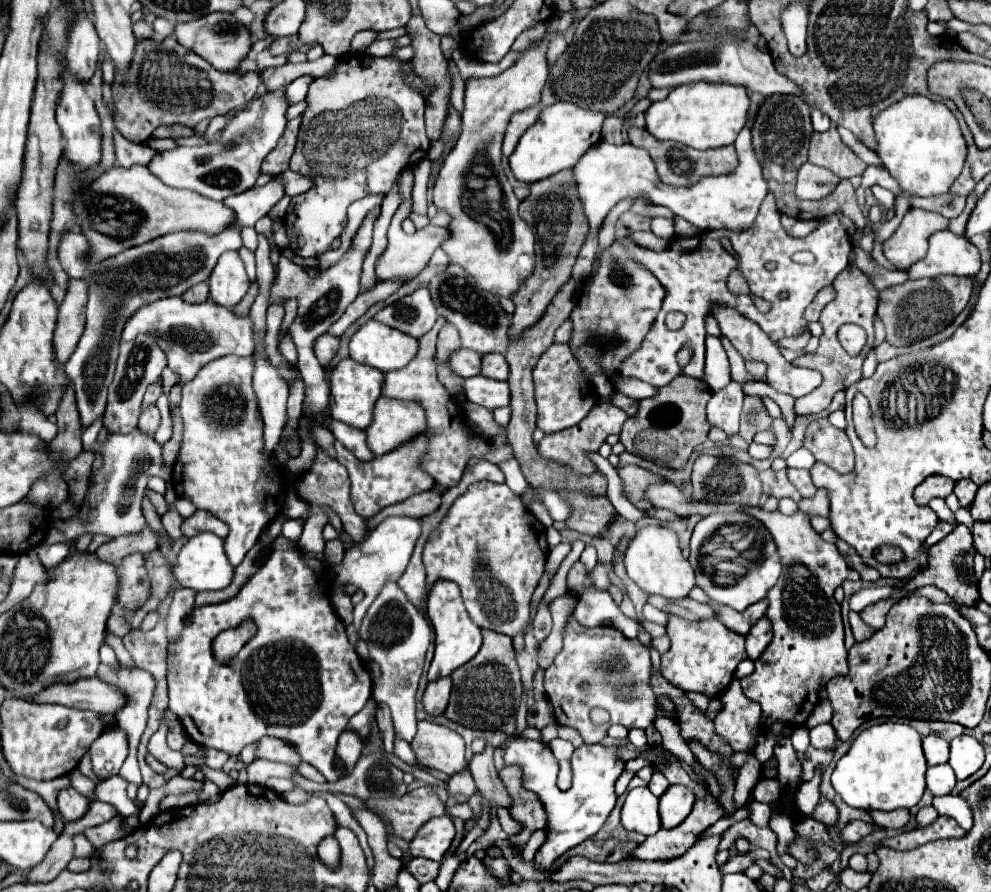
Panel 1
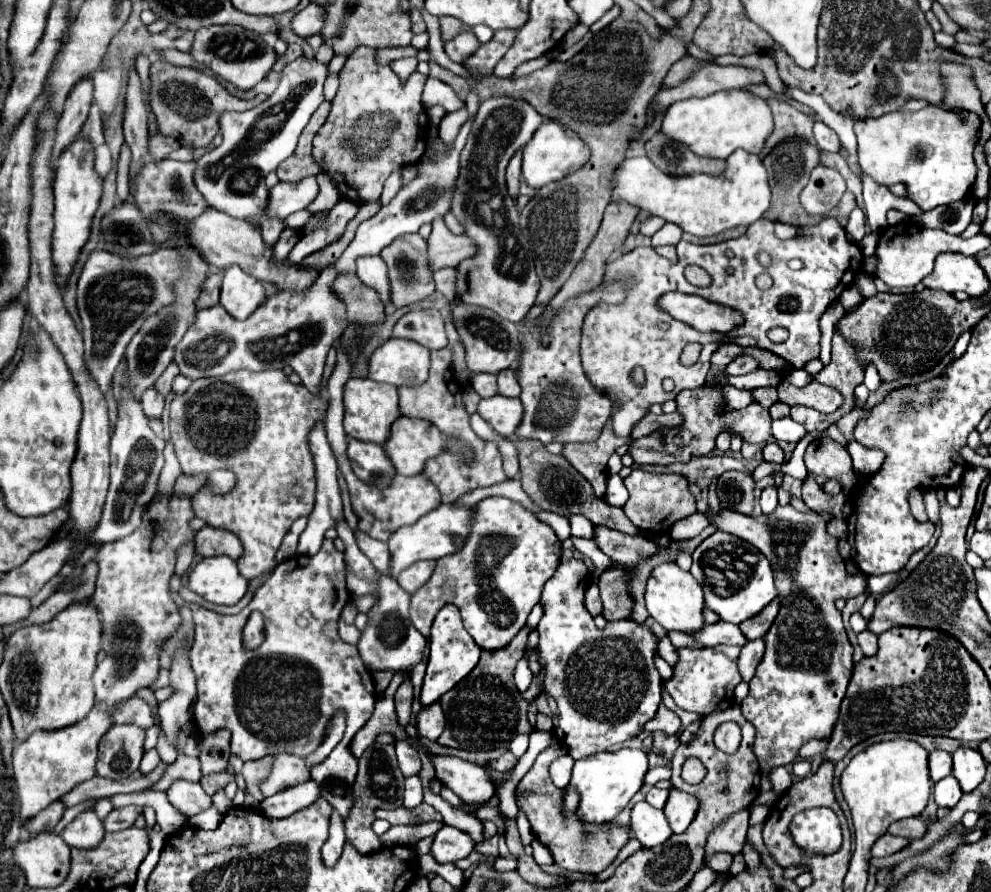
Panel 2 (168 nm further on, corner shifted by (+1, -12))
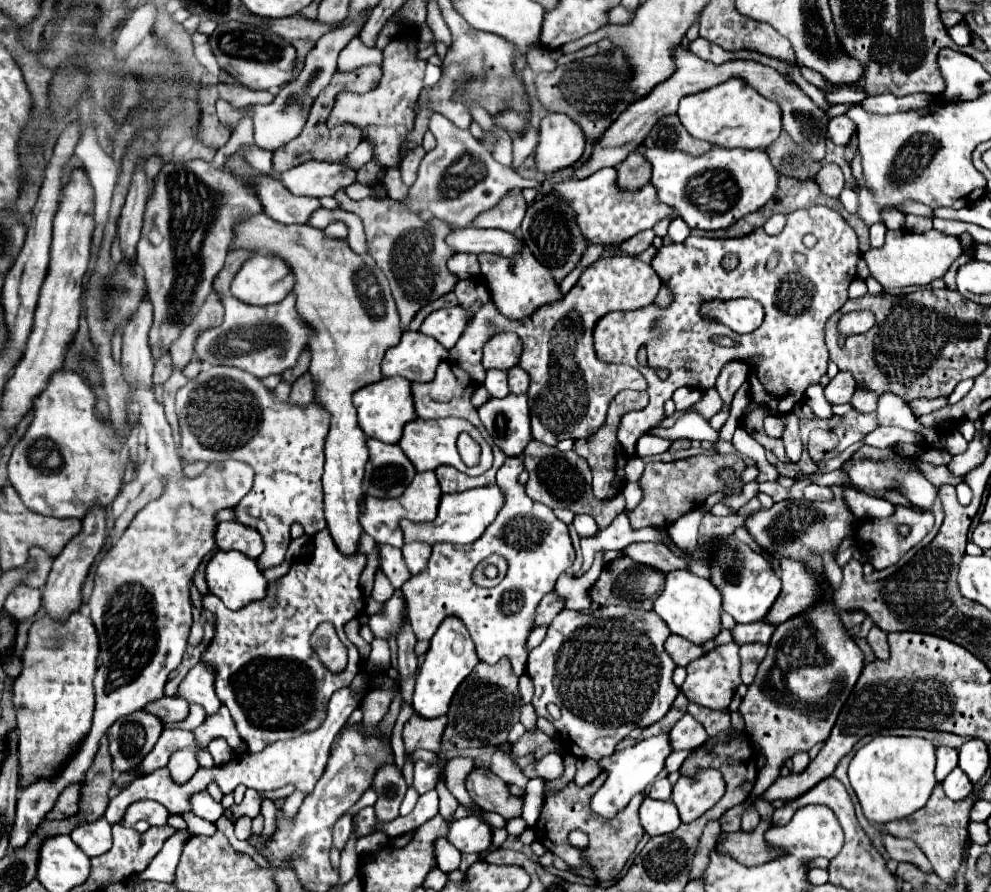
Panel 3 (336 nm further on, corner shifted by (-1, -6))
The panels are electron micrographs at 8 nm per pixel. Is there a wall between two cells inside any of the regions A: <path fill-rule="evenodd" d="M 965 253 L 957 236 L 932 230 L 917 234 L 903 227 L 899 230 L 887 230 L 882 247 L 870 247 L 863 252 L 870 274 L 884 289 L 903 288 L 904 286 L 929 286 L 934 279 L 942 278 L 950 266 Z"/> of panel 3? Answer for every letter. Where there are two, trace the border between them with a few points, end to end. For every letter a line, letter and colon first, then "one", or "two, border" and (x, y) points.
A: one

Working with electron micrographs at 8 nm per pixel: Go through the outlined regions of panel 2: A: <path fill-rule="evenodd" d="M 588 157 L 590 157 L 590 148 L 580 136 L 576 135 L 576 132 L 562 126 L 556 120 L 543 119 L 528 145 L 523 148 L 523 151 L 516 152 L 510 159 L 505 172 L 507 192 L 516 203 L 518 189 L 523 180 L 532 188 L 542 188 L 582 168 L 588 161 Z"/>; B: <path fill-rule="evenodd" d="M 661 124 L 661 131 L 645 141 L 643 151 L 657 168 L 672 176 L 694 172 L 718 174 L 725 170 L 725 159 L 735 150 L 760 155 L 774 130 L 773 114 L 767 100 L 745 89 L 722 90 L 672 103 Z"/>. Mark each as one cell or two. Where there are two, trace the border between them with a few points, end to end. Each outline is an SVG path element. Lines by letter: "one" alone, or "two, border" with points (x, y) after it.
A: two, border (522, 151), (520, 167), (522, 180)
B: two, border (660, 131), (673, 139), (685, 143), (698, 155), (724, 159)

